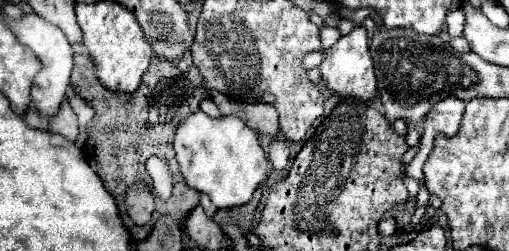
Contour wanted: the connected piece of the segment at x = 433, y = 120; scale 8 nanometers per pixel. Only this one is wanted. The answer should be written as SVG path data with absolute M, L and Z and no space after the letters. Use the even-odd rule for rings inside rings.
M448 96L448 98L440 100L438 104L434 104L434 108L430 108L430 112L426 114L424 136L420 140L420 150L418 150L416 158L406 166L406 174L419 183L416 208L424 207L429 203L430 195L423 186L423 166L428 154L430 154L430 148L434 144L434 138L436 138L436 134L454 136L458 132L460 120L462 120L462 114L464 114L464 106L466 106L466 102L458 100L456 96Z

